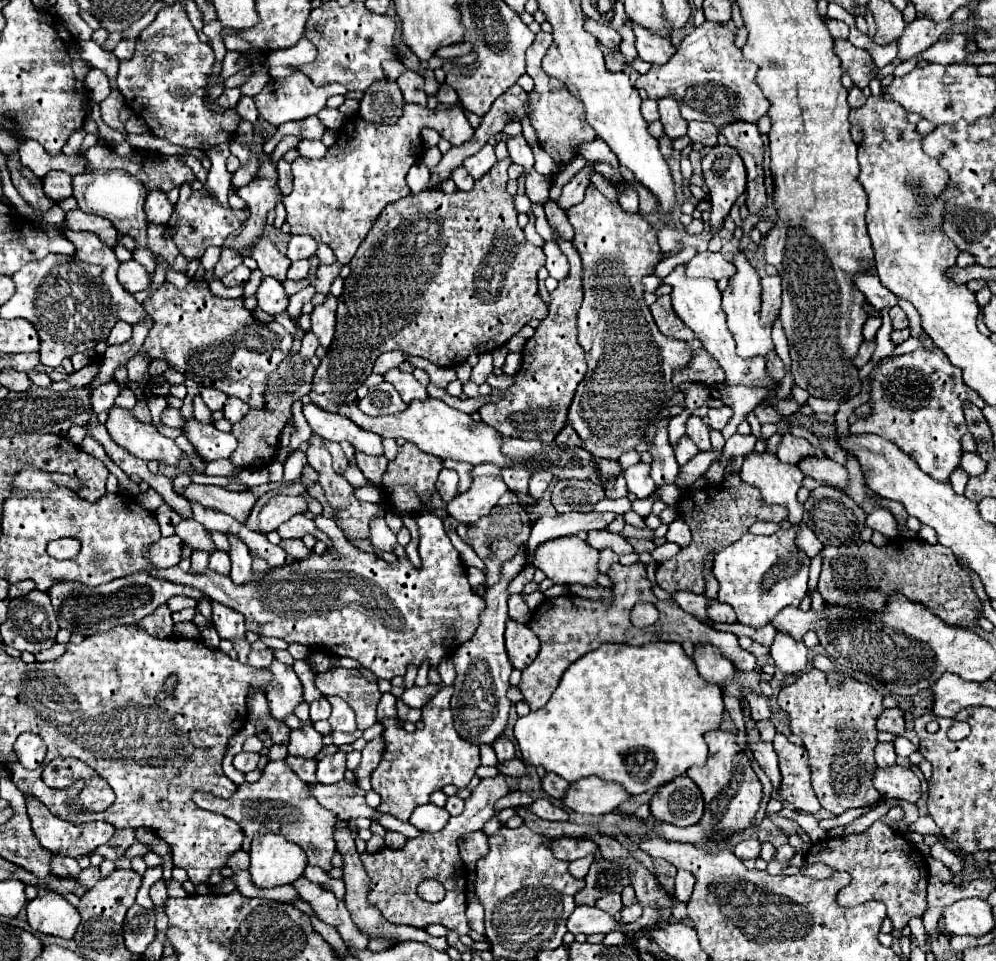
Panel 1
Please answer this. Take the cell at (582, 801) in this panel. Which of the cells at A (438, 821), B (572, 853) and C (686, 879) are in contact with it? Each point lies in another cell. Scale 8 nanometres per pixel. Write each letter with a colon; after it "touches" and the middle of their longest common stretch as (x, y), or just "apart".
A: apart
B: apart
C: apart

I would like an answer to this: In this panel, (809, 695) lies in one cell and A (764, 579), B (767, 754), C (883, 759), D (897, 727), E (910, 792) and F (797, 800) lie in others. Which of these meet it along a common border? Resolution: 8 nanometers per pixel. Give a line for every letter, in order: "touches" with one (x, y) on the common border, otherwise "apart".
A: apart
B: apart
C: touches (874, 754)
D: touches (876, 720)
E: touches (873, 785)
F: touches (810, 777)

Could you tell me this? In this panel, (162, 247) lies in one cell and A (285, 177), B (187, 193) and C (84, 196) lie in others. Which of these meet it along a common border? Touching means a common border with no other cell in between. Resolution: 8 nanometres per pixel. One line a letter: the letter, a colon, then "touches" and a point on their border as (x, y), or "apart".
A: apart
B: touches (171, 236)
C: touches (146, 241)

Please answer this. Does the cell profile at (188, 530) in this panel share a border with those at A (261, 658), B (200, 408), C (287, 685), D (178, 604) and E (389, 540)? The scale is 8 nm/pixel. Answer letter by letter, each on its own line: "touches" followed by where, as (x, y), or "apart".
A: apart
B: apart
C: apart
D: apart
E: apart

